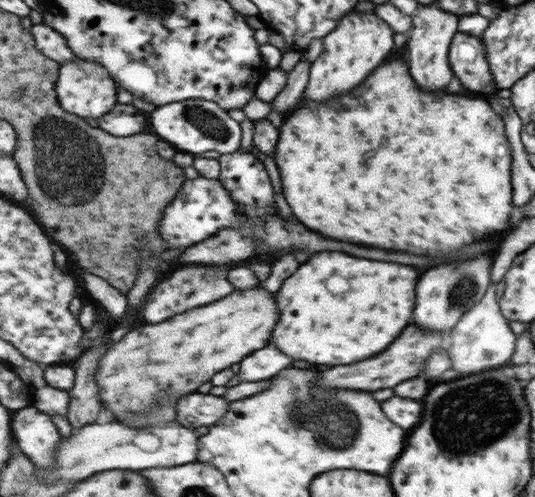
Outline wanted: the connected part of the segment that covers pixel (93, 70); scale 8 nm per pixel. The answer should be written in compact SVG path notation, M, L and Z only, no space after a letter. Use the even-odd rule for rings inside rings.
M74 59L61 65L57 95L63 109L78 117L90 117L93 120L110 113L110 109L114 109L114 105L118 103L118 87L116 81L110 77L108 69L100 63L90 63L84 59Z

